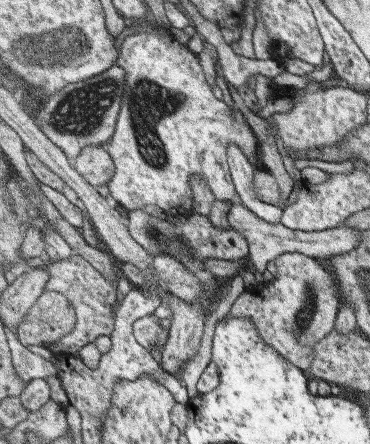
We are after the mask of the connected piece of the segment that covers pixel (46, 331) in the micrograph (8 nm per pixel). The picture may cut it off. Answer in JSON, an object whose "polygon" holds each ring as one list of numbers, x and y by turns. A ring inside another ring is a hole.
{"polygon":[[46,289,38,303,16,333,24,345,50,347,58,340,66,339,77,329,79,315,70,299,59,291]]}

